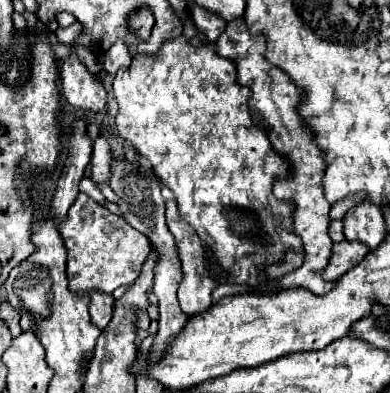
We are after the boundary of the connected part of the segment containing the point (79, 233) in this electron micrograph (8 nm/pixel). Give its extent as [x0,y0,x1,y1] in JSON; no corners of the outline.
[59,193,151,293]

